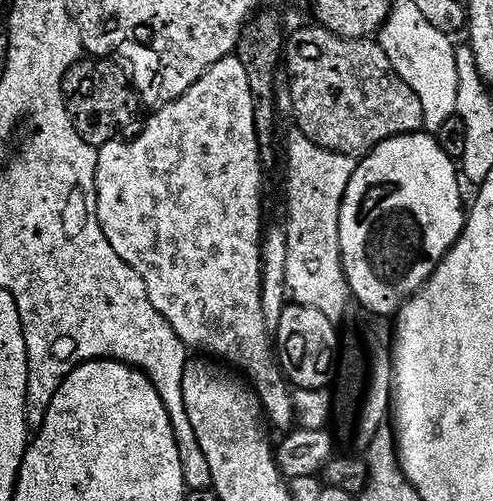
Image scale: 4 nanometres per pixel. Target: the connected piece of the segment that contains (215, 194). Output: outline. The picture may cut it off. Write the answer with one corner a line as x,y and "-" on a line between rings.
236,55
223,58
222,61
207,69
203,78
199,78
199,82
195,82
195,86
188,88
181,97
173,103
165,105
153,115
157,116
150,118
145,133
138,140
133,140
130,144
117,142
109,150
113,152
101,150
97,153
97,217
103,226
103,234
107,238
107,242
111,242
111,250
115,250
115,254
119,254
123,263
131,266
139,274
139,278
143,278
149,291
151,306
155,306
155,310
159,310
159,314
163,314
163,318
175,330
175,334
179,334
186,349
198,348
201,351
198,353
209,358
216,358
244,373
251,381
256,394
261,397
261,406
265,409
268,423
274,429
276,429
275,427
287,428
285,430
292,429
294,427
292,424
295,424
297,420
297,411
293,408
291,384
278,363
270,329
266,328
263,322
263,298
261,297
261,244
263,241
261,171
263,171
263,165
261,147
255,130
255,106
251,94
251,82
247,82
247,70
243,66
243,62
237,59

